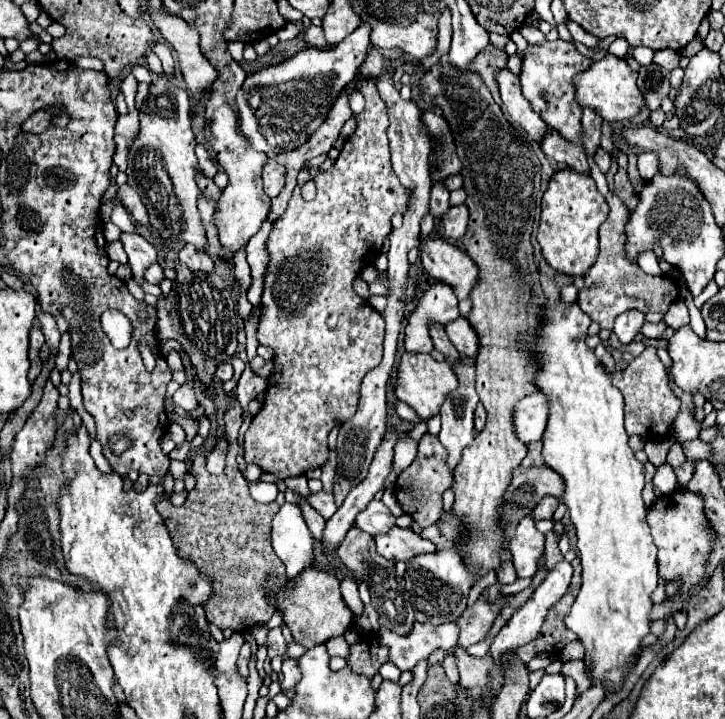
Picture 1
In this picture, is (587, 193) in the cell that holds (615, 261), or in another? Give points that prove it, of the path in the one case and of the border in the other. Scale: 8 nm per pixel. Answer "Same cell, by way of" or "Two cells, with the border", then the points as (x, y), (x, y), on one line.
Two cells, with the border (583, 276), (596, 262), (599, 255), (599, 228), (607, 219), (609, 213), (608, 202), (598, 191), (596, 182), (589, 174)

